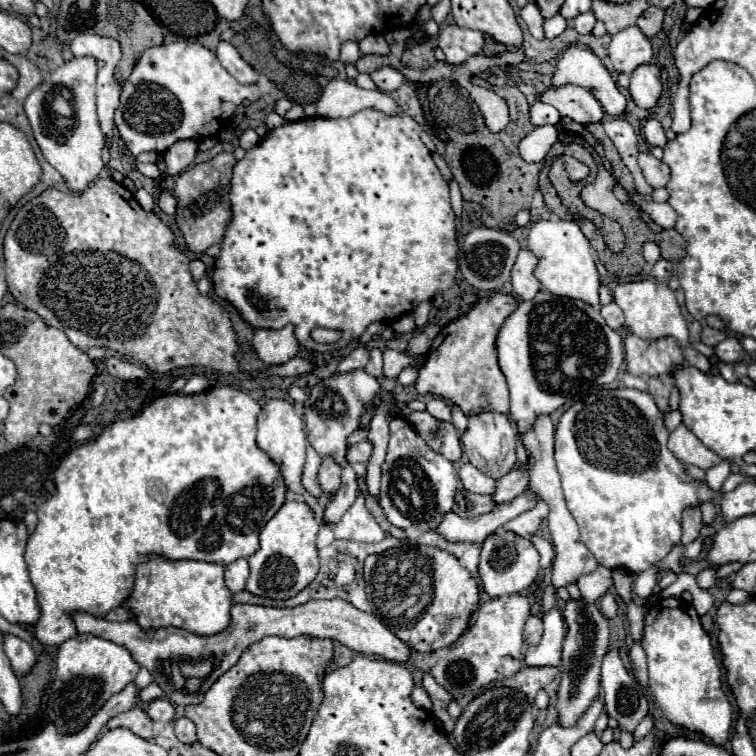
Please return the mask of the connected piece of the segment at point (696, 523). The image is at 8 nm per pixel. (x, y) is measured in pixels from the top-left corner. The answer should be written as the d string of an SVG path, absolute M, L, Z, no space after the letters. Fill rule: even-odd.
M688 508L684 512L684 518L682 518L682 544L690 544L698 538L700 534L700 528L702 528L702 518L700 518L700 508Z

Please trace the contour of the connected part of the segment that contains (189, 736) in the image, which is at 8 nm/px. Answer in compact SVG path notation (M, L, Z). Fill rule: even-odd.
M180 716L174 720L174 730L176 730L176 736L180 742L186 742L186 744L192 744L196 740L196 726L190 718L186 716Z

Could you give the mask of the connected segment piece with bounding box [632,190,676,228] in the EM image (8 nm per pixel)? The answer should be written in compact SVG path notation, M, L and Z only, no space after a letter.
M632 190L632 200L634 200L644 212L648 212L650 218L652 218L658 226L662 226L662 228L674 228L674 224L676 224L676 210L674 210L668 202L662 202L662 204L658 204L658 202L640 202L636 190Z

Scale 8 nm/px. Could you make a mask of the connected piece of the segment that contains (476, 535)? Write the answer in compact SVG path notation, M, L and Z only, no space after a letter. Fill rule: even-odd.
M522 492L510 502L496 504L496 508L488 514L474 518L460 518L458 514L446 514L438 532L444 534L450 542L484 542L486 536L496 532L504 522L520 516L526 510L532 510L538 502L536 494Z

